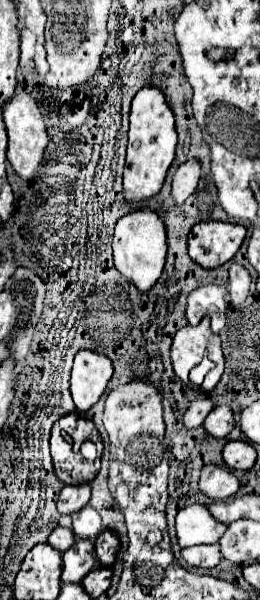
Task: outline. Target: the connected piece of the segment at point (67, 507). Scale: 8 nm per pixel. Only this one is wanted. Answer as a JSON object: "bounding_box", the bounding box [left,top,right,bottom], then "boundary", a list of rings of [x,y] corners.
{"bounding_box":[57,484,91,514],"boundary":[[[81,484],[81,486],[65,486],[59,494],[59,500],[57,500],[57,510],[61,514],[73,514],[73,512],[79,512],[83,506],[87,506],[91,498],[91,488],[89,484]]]}

